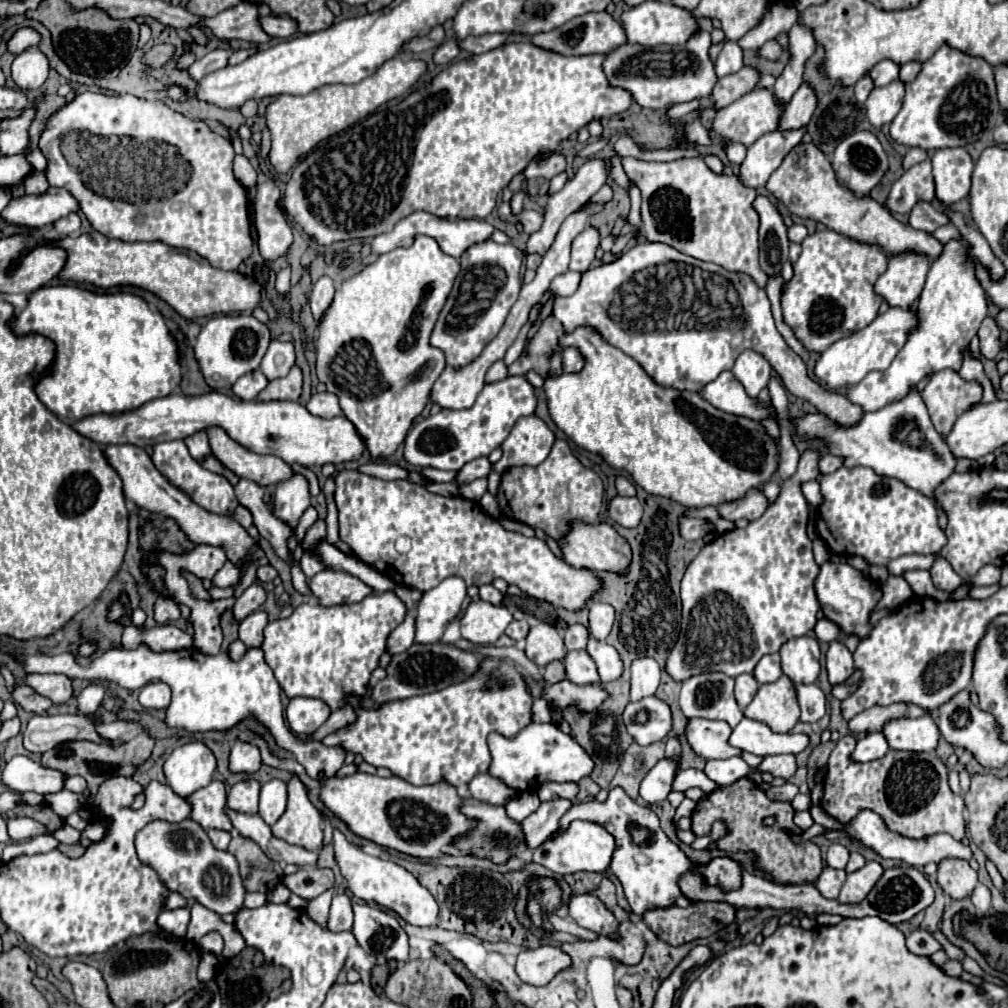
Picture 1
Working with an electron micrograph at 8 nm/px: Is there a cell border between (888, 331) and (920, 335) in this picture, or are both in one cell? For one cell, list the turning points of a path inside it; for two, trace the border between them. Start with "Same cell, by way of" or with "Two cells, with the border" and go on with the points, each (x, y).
Two cells, with the border (883, 371), (892, 364), (894, 357), (902, 349), (903, 344), (906, 343), (907, 332), (910, 332), (911, 328), (915, 327), (915, 306)

